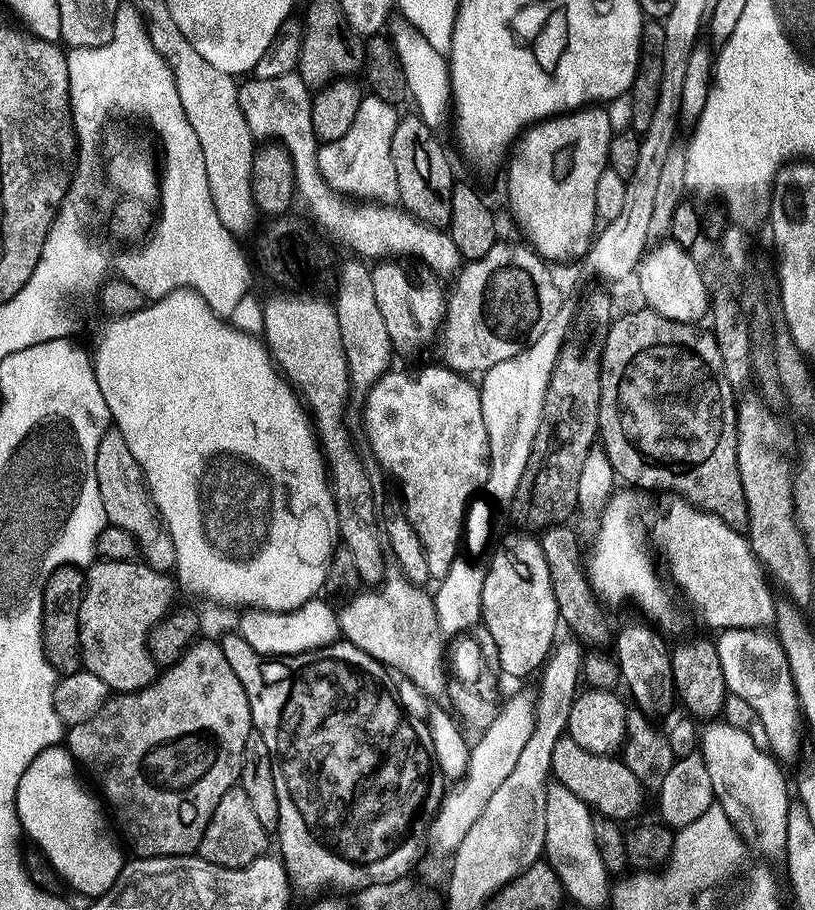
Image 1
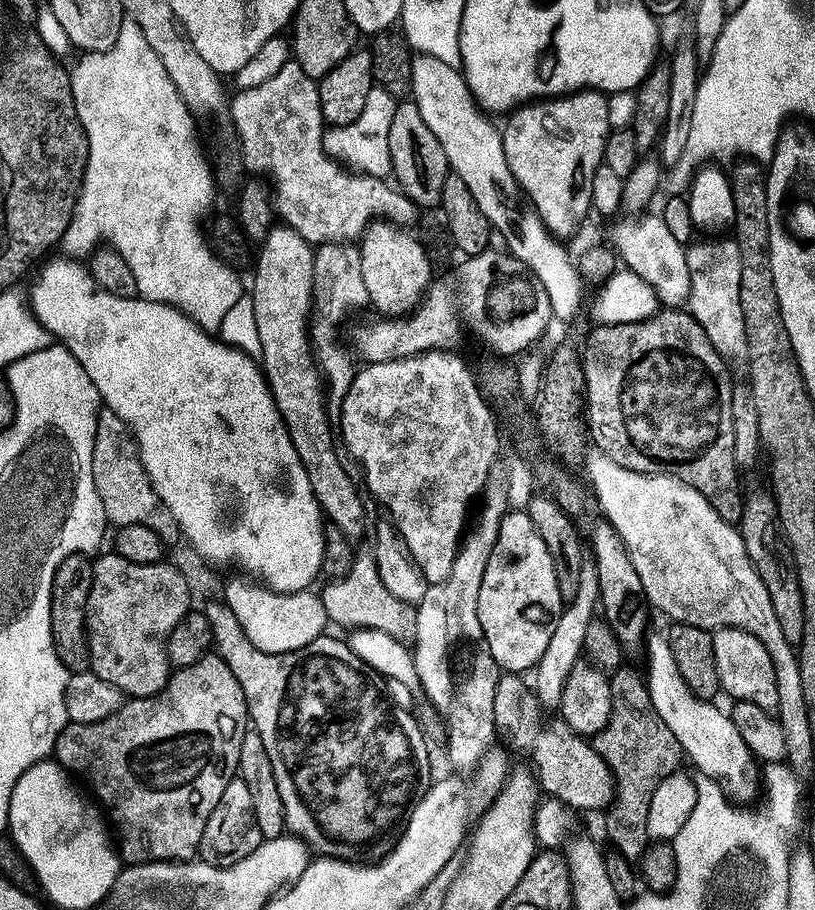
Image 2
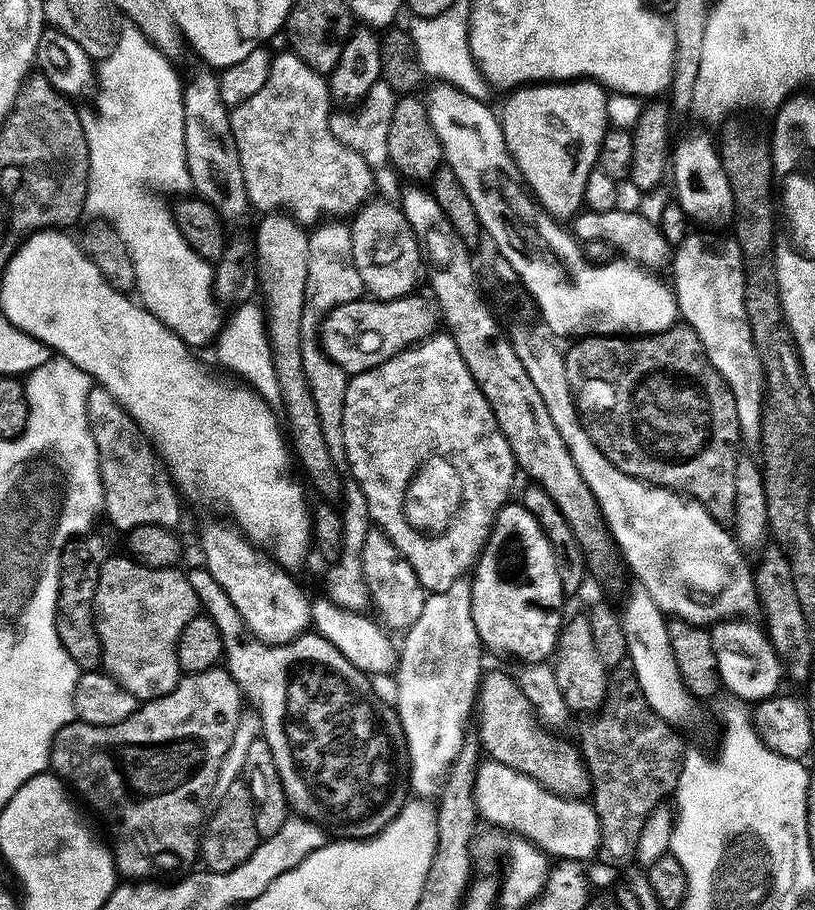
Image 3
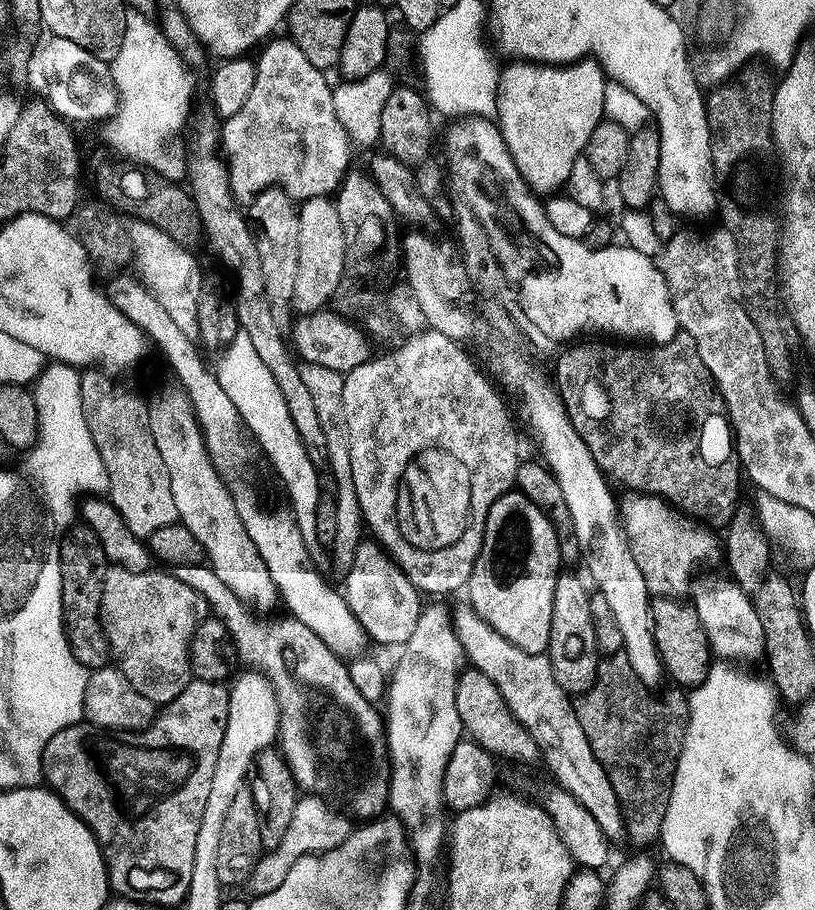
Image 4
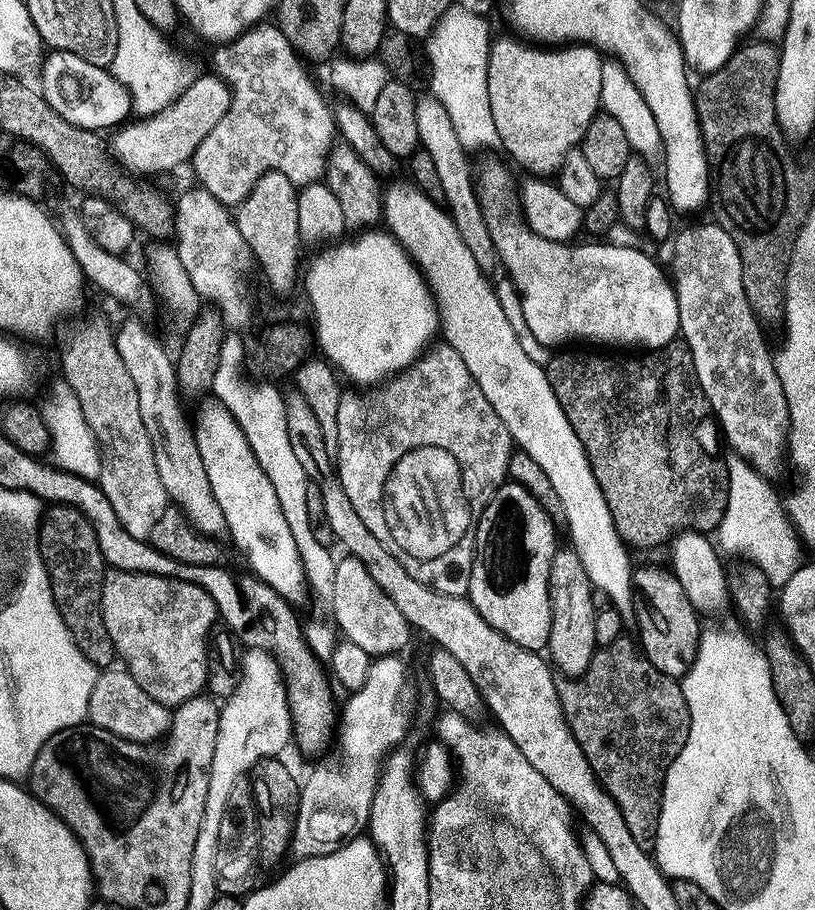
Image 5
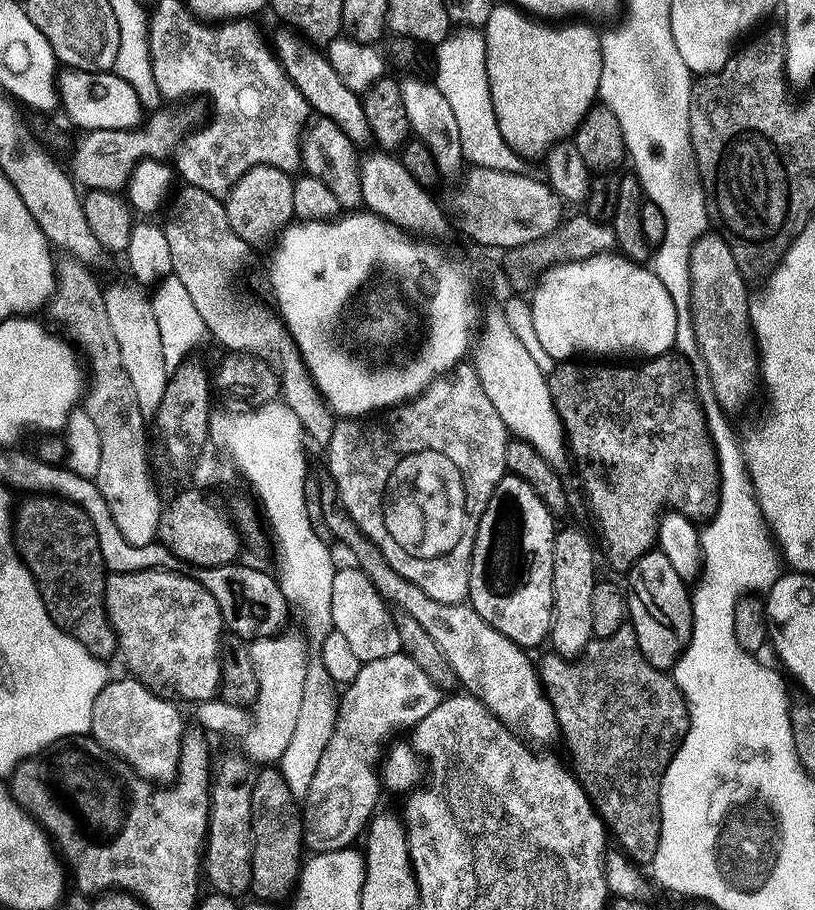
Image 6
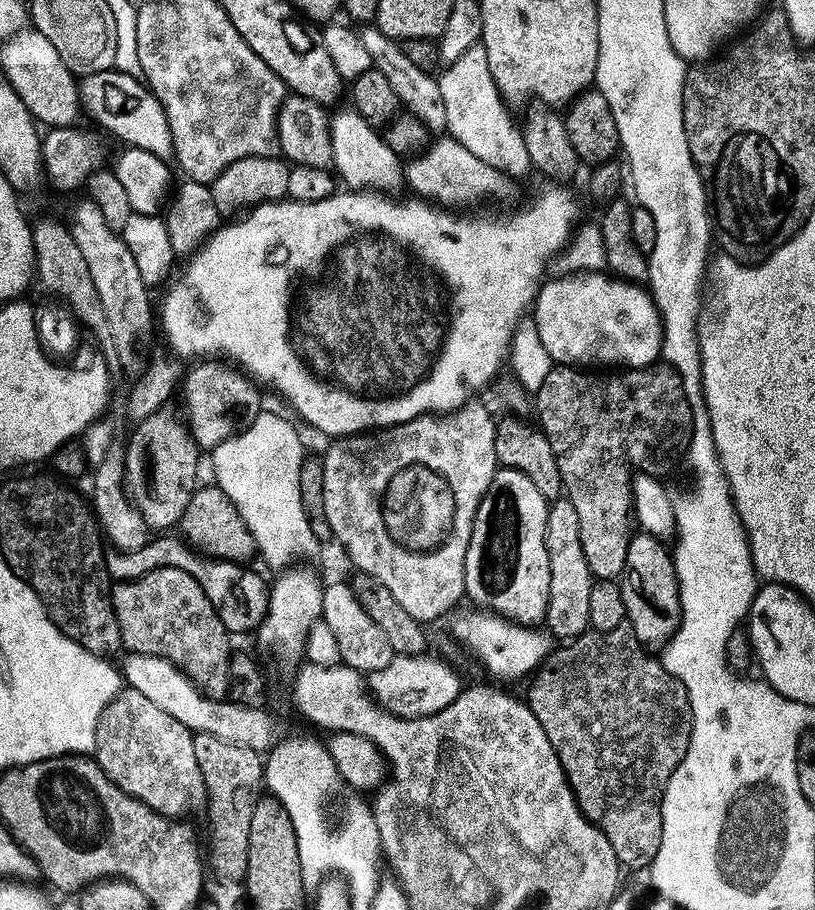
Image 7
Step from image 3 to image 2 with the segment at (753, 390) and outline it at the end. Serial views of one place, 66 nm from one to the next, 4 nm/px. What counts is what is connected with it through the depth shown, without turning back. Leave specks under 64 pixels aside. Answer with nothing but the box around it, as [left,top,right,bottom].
[686,238,745,357]

